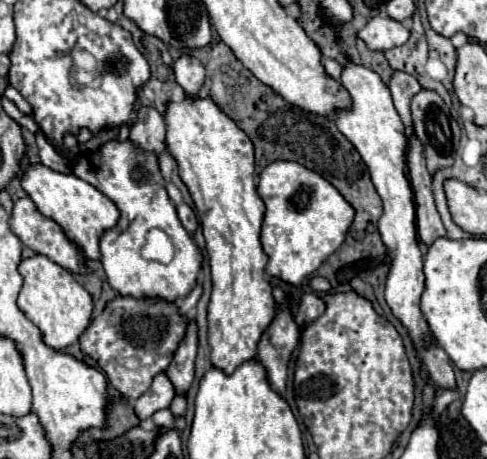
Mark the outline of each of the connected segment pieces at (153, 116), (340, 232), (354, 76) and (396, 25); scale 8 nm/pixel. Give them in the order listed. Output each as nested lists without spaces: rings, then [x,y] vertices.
[[[142,105],[138,109],[138,121],[134,123],[130,131],[130,139],[148,151],[156,151],[158,155],[164,153],[164,137],[166,137],[166,125],[162,115],[152,109]]]
[[[274,161],[260,173],[258,195],[266,203],[260,241],[268,255],[266,273],[286,283],[303,285],[322,261],[332,255],[354,221],[354,207],[322,175],[296,161]]]
[[[348,59],[348,63],[342,69],[340,85],[350,93],[352,107],[348,111],[338,109],[334,113],[334,121],[338,129],[344,133],[344,137],[354,143],[362,161],[368,165],[372,183],[384,201],[384,215],[378,223],[378,229],[392,257],[392,267],[386,281],[386,303],[390,305],[392,313],[404,323],[414,345],[418,347],[422,345],[422,341],[426,341],[426,337],[430,337],[430,329],[420,311],[420,295],[424,291],[424,273],[422,273],[422,253],[416,241],[416,223],[414,223],[416,213],[414,213],[412,189],[406,179],[404,125],[392,105],[388,87],[372,69],[364,65],[356,65],[352,63],[352,59]]]
[[[378,15],[366,23],[366,27],[358,33],[358,37],[372,51],[388,51],[392,47],[404,45],[408,41],[410,31],[400,23],[386,15]]]

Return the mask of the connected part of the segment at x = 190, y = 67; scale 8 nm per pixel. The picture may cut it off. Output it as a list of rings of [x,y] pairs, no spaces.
[[[182,55],[180,59],[174,61],[172,65],[174,73],[176,73],[176,81],[180,83],[180,87],[184,89],[184,93],[196,97],[202,83],[204,83],[204,65],[196,59],[196,57],[188,57]]]

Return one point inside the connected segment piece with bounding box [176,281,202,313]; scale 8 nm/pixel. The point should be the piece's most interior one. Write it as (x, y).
(186, 304)

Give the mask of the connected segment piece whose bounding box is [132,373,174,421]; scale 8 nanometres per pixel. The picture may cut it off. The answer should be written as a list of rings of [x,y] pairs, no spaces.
[[[160,373],[152,381],[152,387],[140,399],[136,399],[132,407],[140,421],[148,421],[156,411],[168,409],[172,399],[174,399],[174,387],[170,385],[170,379],[166,377],[166,373]]]

